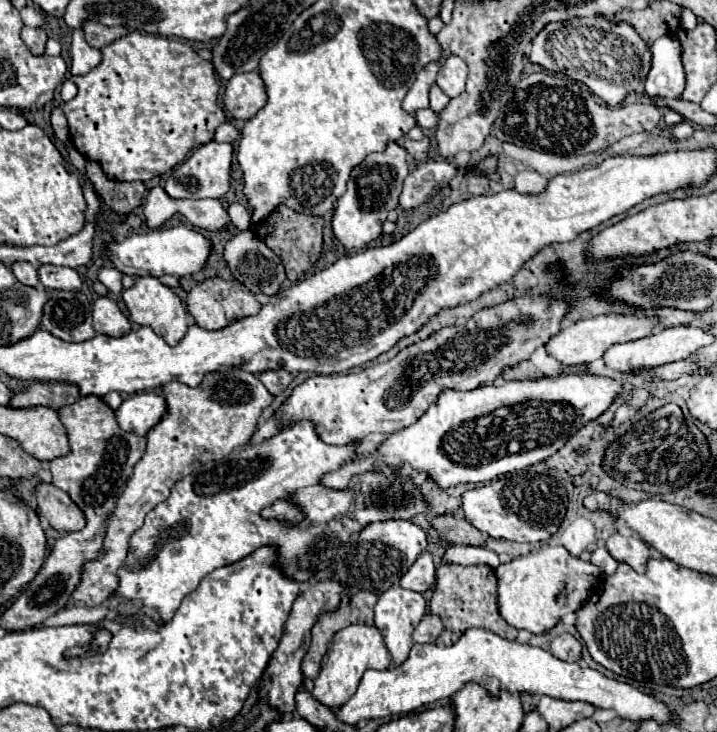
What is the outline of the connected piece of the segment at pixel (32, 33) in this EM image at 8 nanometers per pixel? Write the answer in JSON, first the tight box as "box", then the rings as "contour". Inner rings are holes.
{"box":[22,27,48,55],"contour":[[[24,27],[22,29],[22,39],[24,43],[30,47],[30,51],[34,55],[42,55],[44,53],[44,45],[48,41],[48,35],[44,29],[34,29],[34,27]]]}

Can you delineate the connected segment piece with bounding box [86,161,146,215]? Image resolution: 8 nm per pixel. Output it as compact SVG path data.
M94 161L86 163L86 177L94 185L96 193L104 199L104 203L110 209L114 209L118 215L128 215L130 211L140 207L146 195L146 187L142 181L120 183L120 181L106 179L100 165Z

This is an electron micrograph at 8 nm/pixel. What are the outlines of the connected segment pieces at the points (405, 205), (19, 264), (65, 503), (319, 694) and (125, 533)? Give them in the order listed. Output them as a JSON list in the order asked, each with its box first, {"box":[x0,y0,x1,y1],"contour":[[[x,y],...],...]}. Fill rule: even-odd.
[{"box":[400,161,456,209],"contour":[[[426,161],[420,163],[406,179],[404,179],[404,189],[400,195],[400,207],[402,209],[414,209],[428,199],[438,189],[438,179],[446,179],[446,185],[454,179],[456,175],[456,165],[448,161]]]},{"box":[12,261,38,287],"contour":[[[16,261],[12,263],[12,273],[14,277],[24,283],[24,285],[30,285],[30,287],[38,287],[38,273],[36,273],[36,267],[28,261]]]},{"box":[36,483,84,533],"contour":[[[38,483],[36,485],[36,499],[38,511],[48,519],[50,527],[60,533],[80,531],[84,523],[82,511],[72,503],[72,499],[54,487],[52,483]]]},{"box":[310,625,390,711],"contour":[[[364,625],[344,627],[334,635],[334,641],[322,661],[320,675],[316,677],[314,689],[310,693],[316,701],[336,711],[356,693],[356,687],[366,669],[388,669],[388,667],[390,667],[388,649],[384,647],[384,639],[380,639],[380,631],[376,631],[376,627]]]},{"box":[72,367,272,607],"contour":[[[228,367],[226,373],[208,375],[202,387],[196,389],[174,381],[164,385],[162,391],[168,403],[168,415],[146,435],[146,453],[134,467],[134,475],[124,493],[118,497],[114,515],[108,519],[104,555],[84,567],[80,587],[72,593],[72,603],[84,601],[90,607],[102,605],[116,589],[116,571],[124,565],[130,535],[140,527],[146,513],[168,499],[172,483],[200,469],[200,465],[224,459],[232,449],[246,445],[254,435],[260,413],[272,403],[272,395],[260,383],[260,379],[238,367]]]}]

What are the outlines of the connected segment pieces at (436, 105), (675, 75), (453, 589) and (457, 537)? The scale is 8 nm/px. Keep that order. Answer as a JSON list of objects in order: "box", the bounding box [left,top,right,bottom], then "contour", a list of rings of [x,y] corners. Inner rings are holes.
[{"box":[428,85,450,115],"contour":[[[434,85],[434,87],[430,89],[430,105],[428,105],[428,109],[432,109],[436,115],[440,115],[440,111],[448,105],[448,101],[450,101],[450,99],[440,91],[440,87]]]},{"box":[644,39,684,97],"contour":[[[656,39],[652,45],[650,71],[644,81],[650,97],[680,97],[684,91],[684,69],[680,63],[680,43],[676,39]]]},{"box":[428,565,518,645],"contour":[[[444,565],[438,571],[438,593],[432,595],[430,603],[428,603],[428,611],[432,615],[438,615],[442,619],[444,631],[438,637],[438,645],[454,645],[462,633],[470,627],[476,629],[486,629],[492,631],[504,639],[514,641],[518,631],[514,627],[508,627],[508,623],[504,623],[504,619],[500,619],[498,613],[498,605],[496,605],[496,575],[494,569],[488,565],[470,565],[470,567],[462,567],[462,565]]]},{"box":[432,517,486,547],"contour":[[[436,517],[432,519],[432,525],[438,529],[440,537],[446,543],[454,543],[454,545],[474,545],[474,547],[482,547],[486,541],[486,535],[480,533],[476,527],[472,527],[466,519],[456,519],[456,517]]]}]

